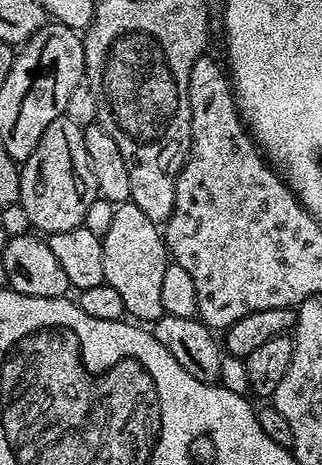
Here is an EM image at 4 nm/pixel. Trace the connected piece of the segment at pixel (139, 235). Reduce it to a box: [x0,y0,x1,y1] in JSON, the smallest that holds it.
[101,203,171,323]

